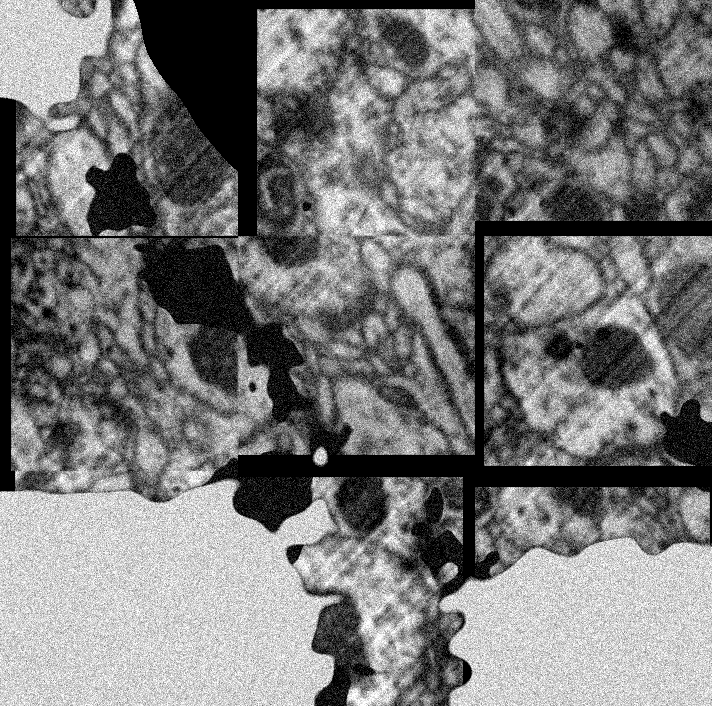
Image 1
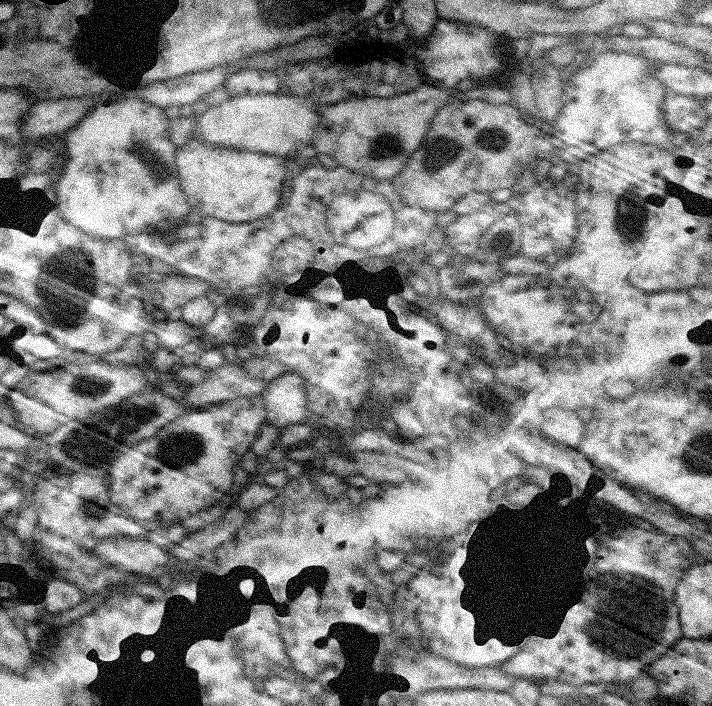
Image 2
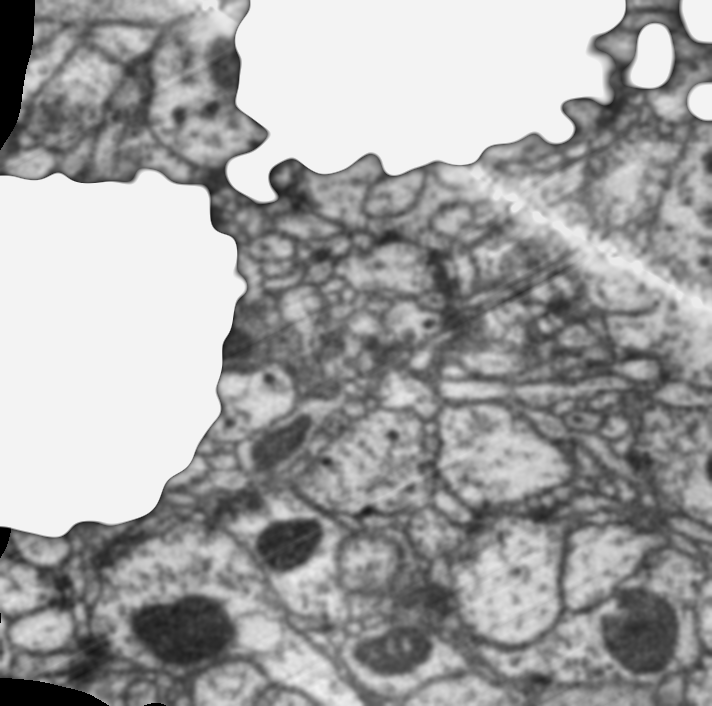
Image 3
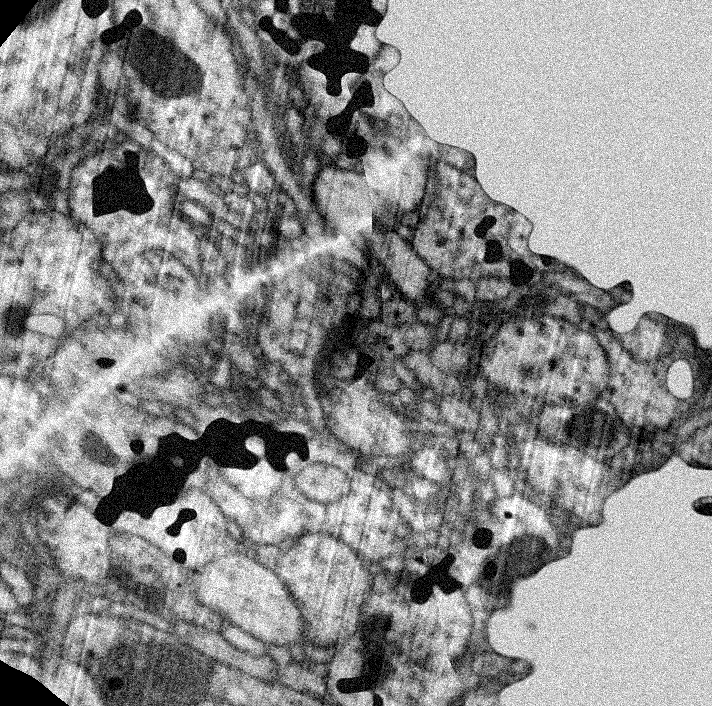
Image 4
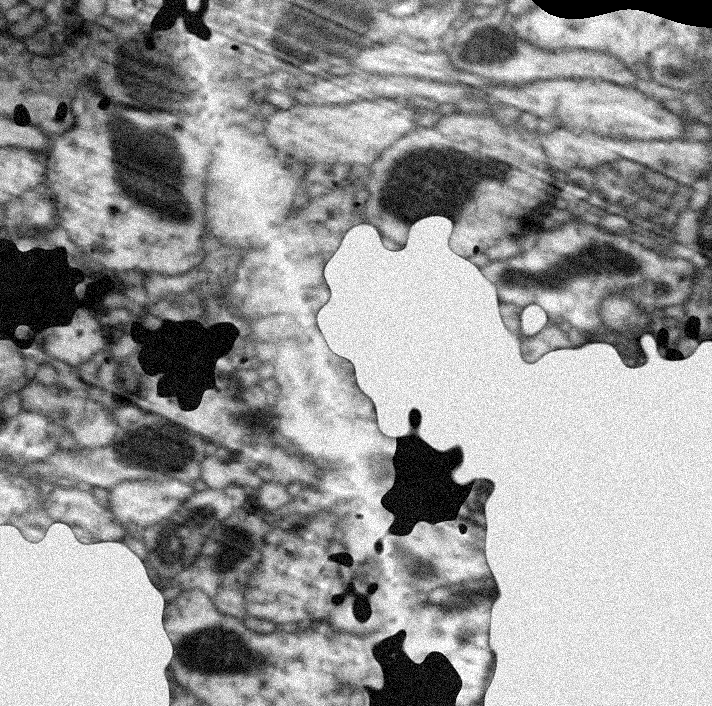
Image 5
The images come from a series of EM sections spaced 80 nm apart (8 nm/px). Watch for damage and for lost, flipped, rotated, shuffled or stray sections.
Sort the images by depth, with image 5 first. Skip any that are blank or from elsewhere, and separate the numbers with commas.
5, 1, 3, 4, 2

